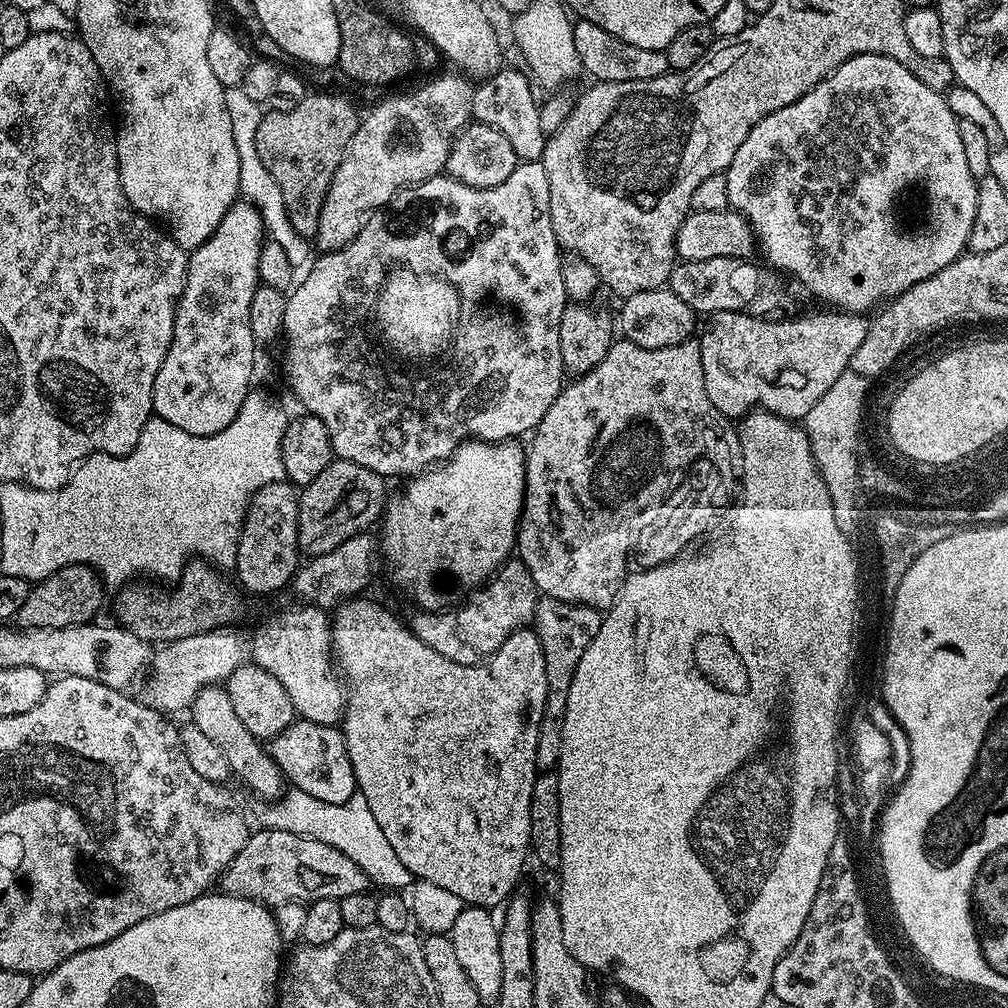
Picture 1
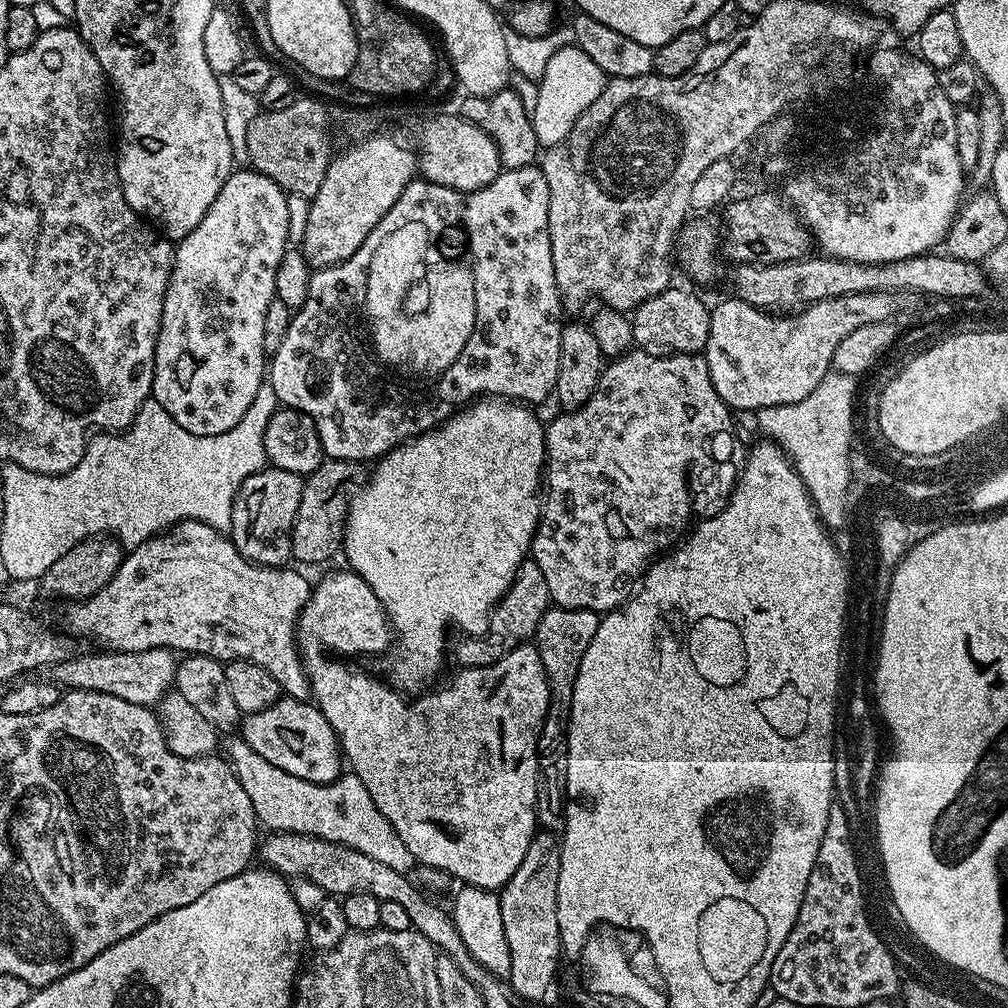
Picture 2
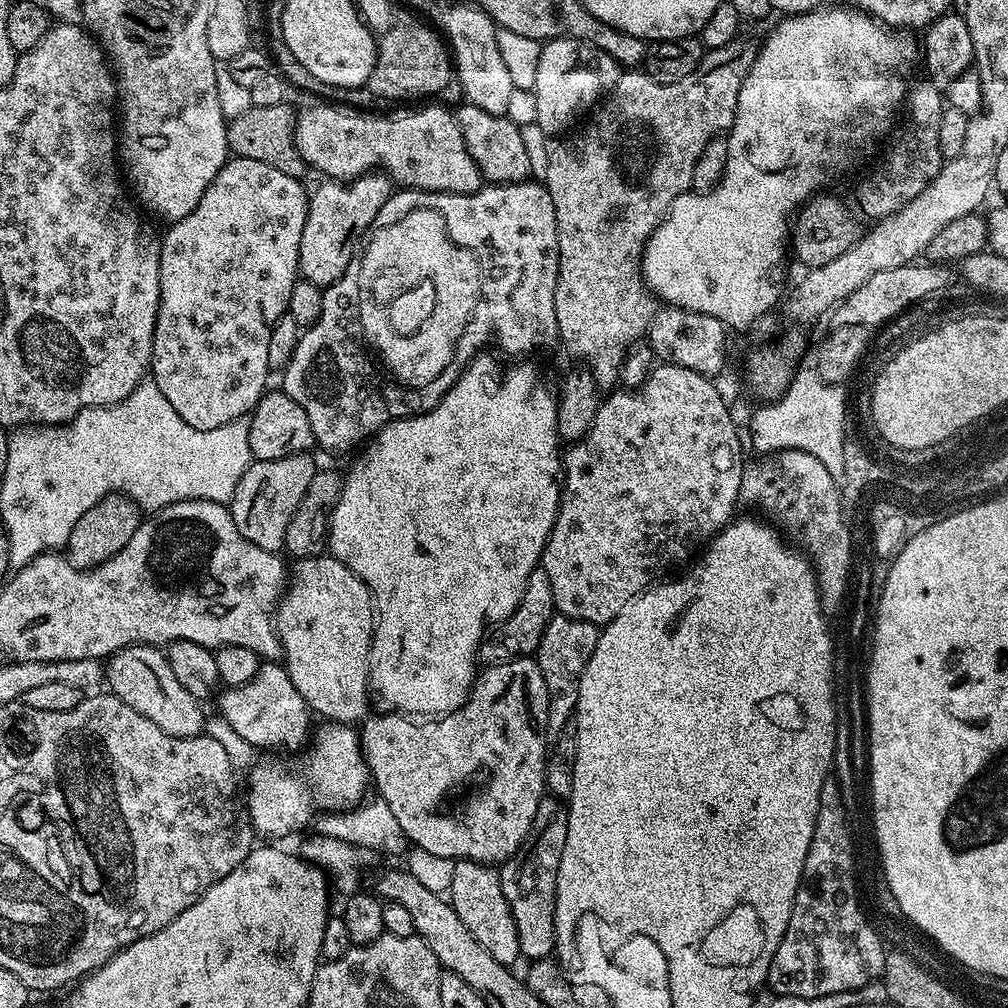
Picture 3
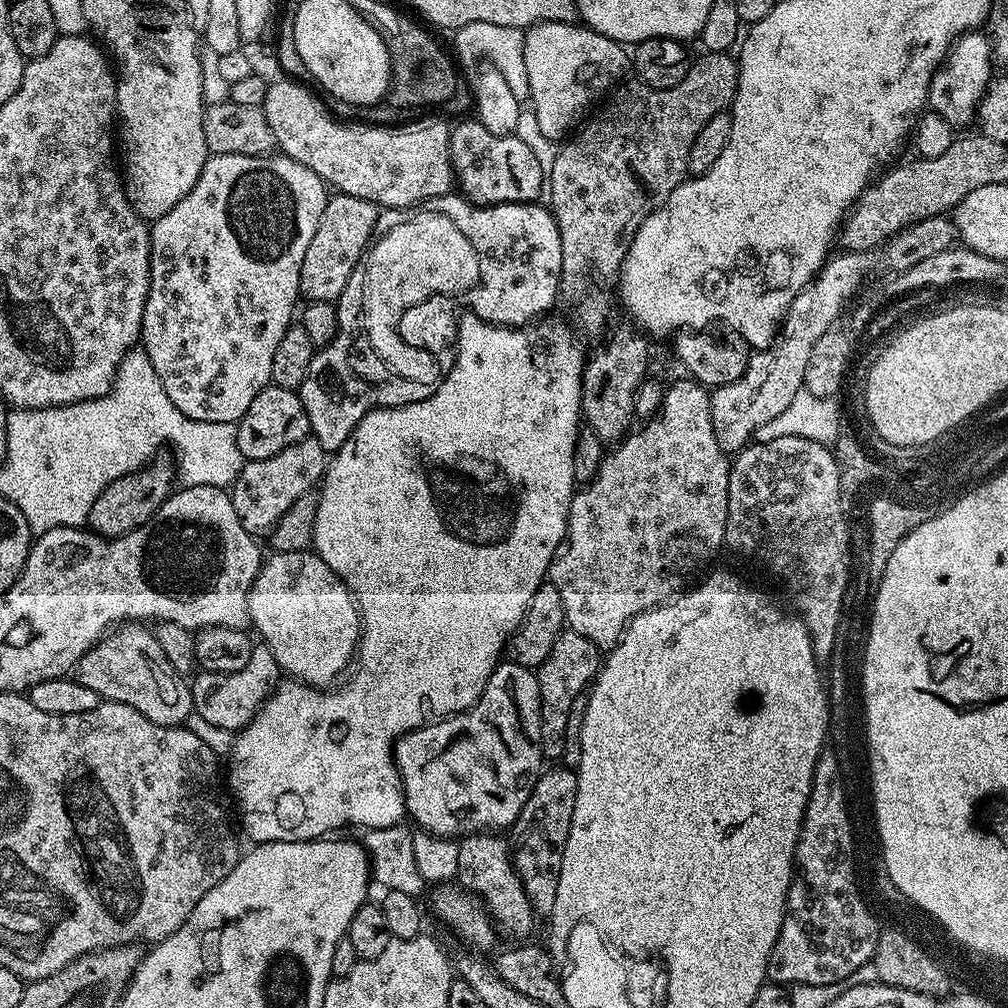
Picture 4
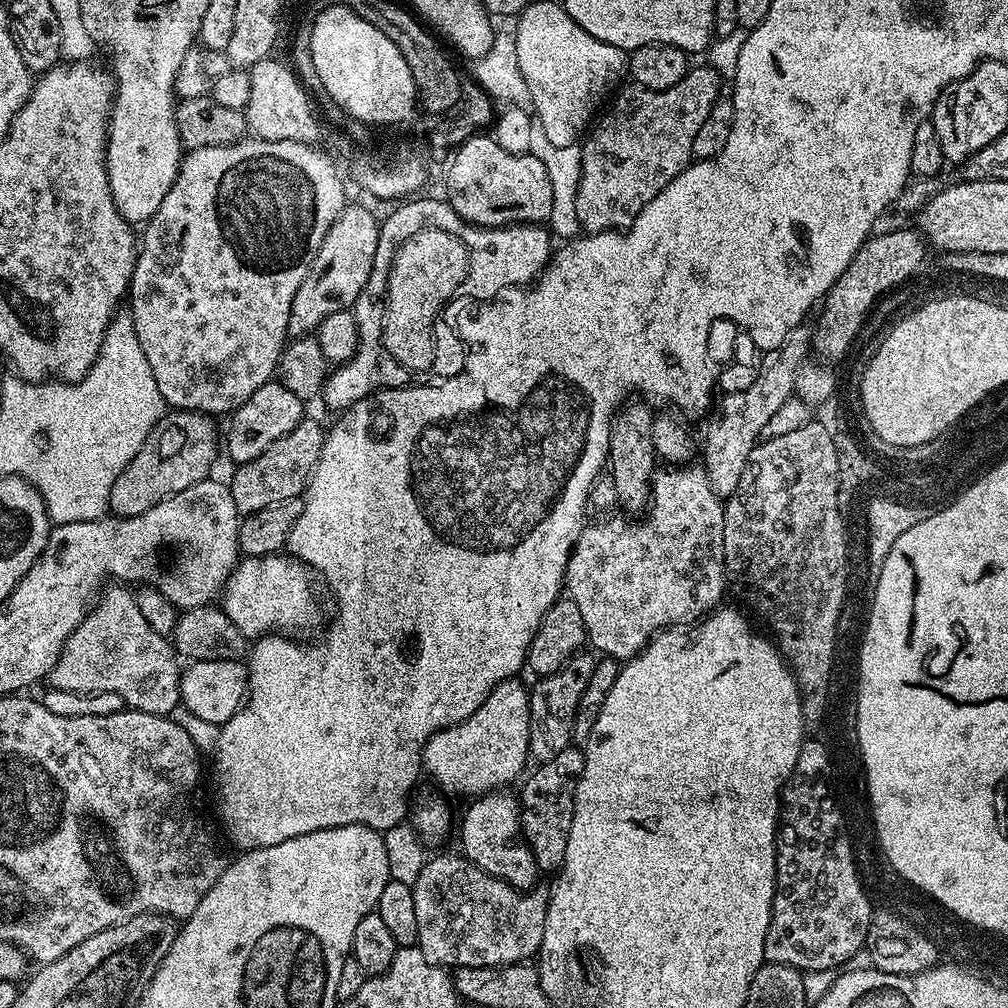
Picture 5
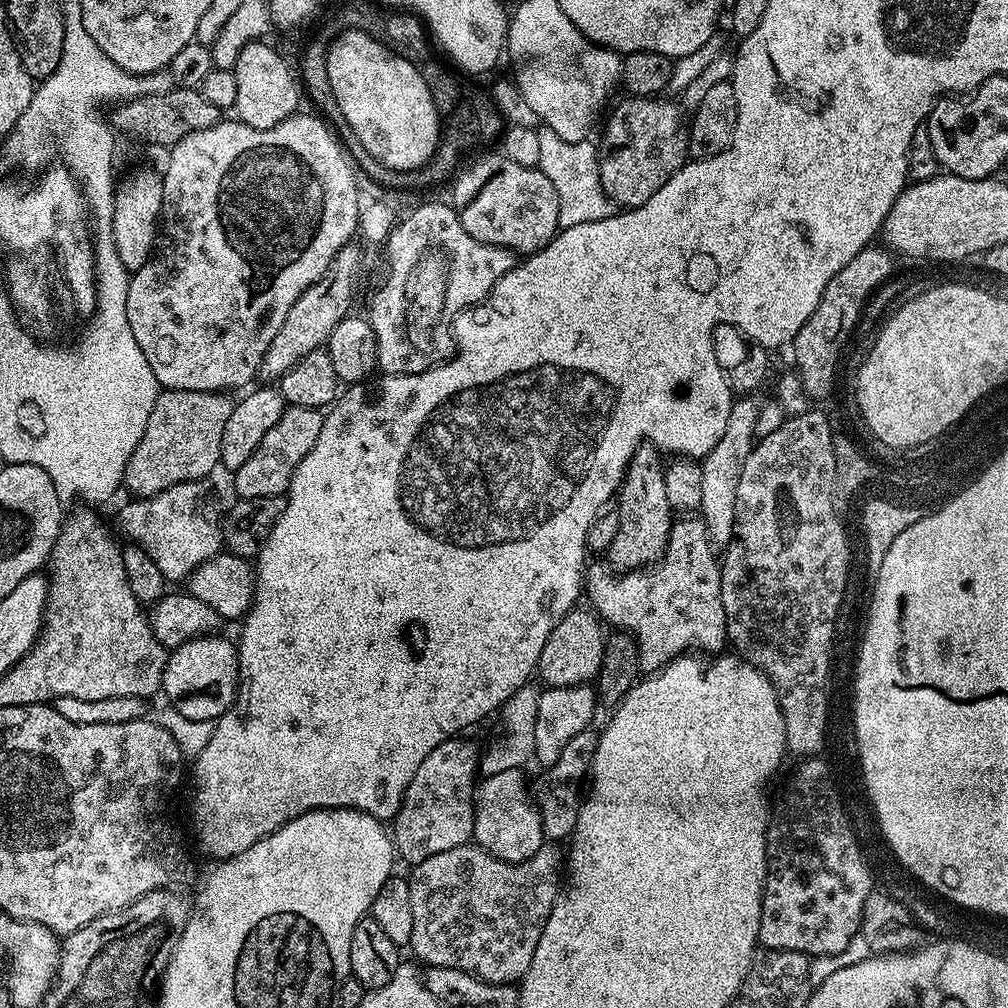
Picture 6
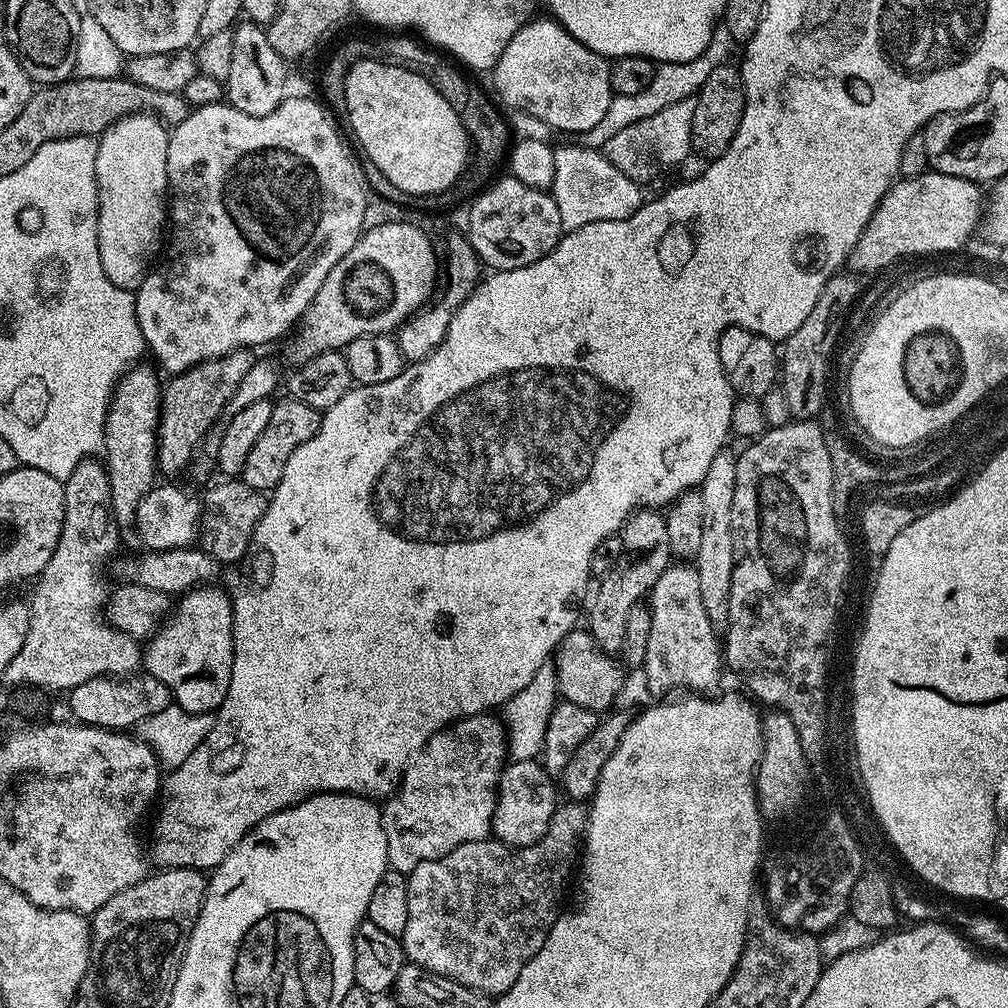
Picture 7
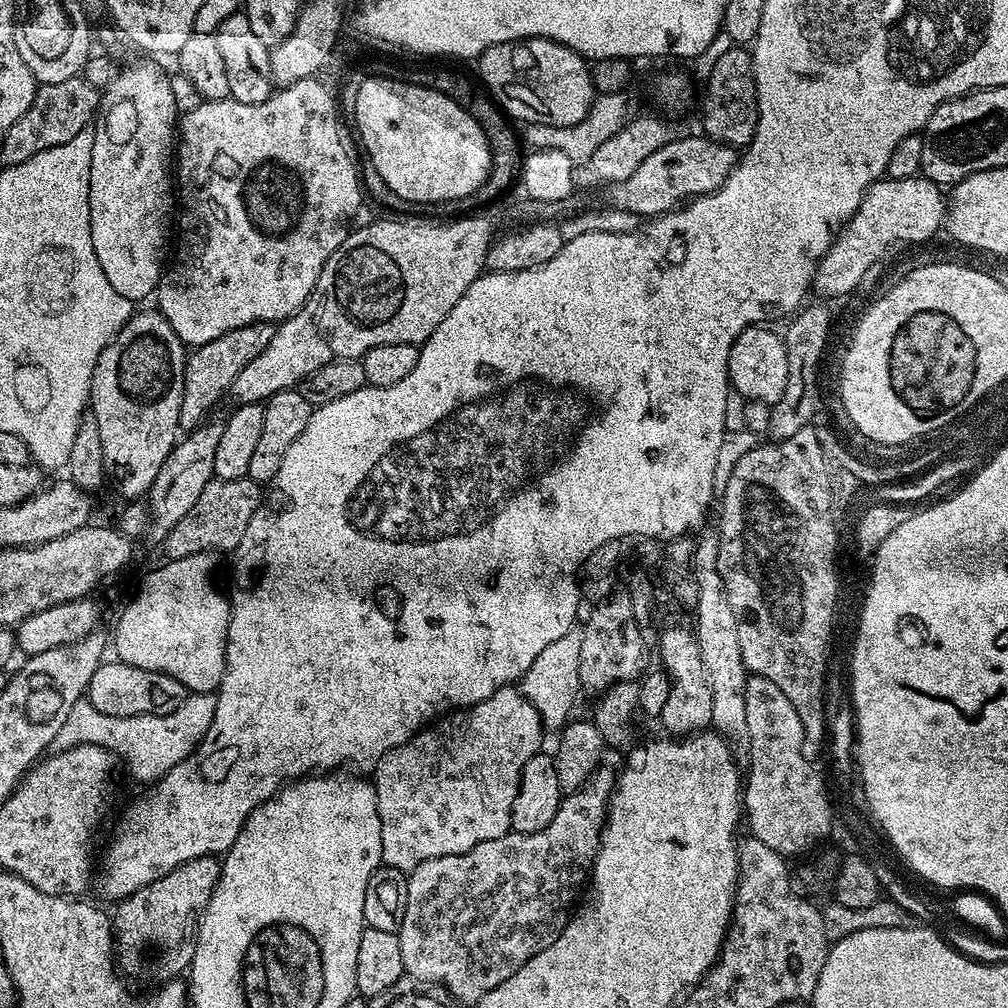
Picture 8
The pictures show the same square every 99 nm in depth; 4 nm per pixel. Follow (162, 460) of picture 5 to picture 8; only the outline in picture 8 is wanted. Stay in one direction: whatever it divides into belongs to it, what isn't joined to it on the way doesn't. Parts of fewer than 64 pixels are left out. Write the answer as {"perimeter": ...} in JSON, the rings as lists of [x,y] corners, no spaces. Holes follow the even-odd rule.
{"perimeter":[[[265,322],[242,326],[238,330],[230,330],[214,342],[206,342],[195,349],[196,352],[184,361],[184,393],[182,394],[182,406],[180,407],[180,427],[184,430],[197,428],[209,419],[210,411],[223,396],[231,389],[234,378],[242,374],[242,369],[249,362],[254,362],[266,346],[270,346],[270,338],[274,338],[276,324]]]}

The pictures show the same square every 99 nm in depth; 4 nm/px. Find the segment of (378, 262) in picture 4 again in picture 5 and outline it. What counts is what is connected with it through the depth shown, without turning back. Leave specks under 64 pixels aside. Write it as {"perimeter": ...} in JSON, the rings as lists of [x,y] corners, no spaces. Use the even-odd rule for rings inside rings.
{"perimeter":[[[422,229],[421,234],[402,242],[402,250],[392,262],[392,287],[385,297],[384,327],[382,335],[396,356],[405,360],[405,364],[428,364],[428,360],[420,360],[420,340],[433,340],[434,329],[438,320],[436,315],[440,307],[460,291],[460,284],[467,276],[468,250],[466,245],[453,236],[445,235],[445,230]]]}

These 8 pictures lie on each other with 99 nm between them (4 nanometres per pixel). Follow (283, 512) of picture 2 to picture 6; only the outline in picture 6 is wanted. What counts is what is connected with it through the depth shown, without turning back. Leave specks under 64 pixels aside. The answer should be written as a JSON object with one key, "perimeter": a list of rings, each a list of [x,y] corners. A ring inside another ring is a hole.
{"perimeter":[[[287,405],[282,418],[278,418],[278,422],[274,422],[273,428],[263,436],[262,442],[258,442],[254,454],[250,454],[250,458],[246,458],[246,462],[242,462],[242,466],[238,466],[238,470],[231,473],[230,479],[237,492],[235,495],[242,500],[284,496],[294,478],[294,470],[298,470],[298,462],[302,462],[302,458],[306,458],[306,454],[310,454],[310,450],[314,450],[314,442],[318,442],[318,434],[322,434],[324,417],[325,413],[319,408]]]}

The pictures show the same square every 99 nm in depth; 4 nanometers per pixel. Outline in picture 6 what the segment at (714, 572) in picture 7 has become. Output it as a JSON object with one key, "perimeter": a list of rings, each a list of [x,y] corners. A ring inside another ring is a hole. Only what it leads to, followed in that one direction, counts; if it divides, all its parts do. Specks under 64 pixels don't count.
{"perimeter":[[[740,398],[733,403],[730,418],[726,422],[726,431],[718,438],[718,446],[703,457],[700,464],[702,472],[702,498],[698,512],[704,521],[708,536],[713,545],[727,546],[734,532],[736,521],[736,499],[738,498],[738,478],[742,478],[742,466],[757,439],[755,424],[759,418],[761,405],[752,398]]]}

